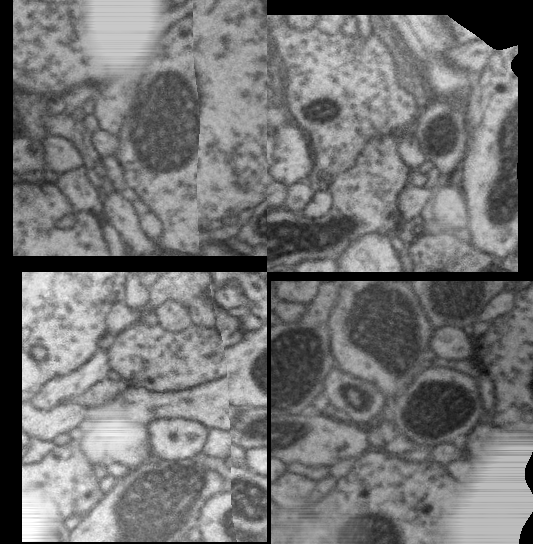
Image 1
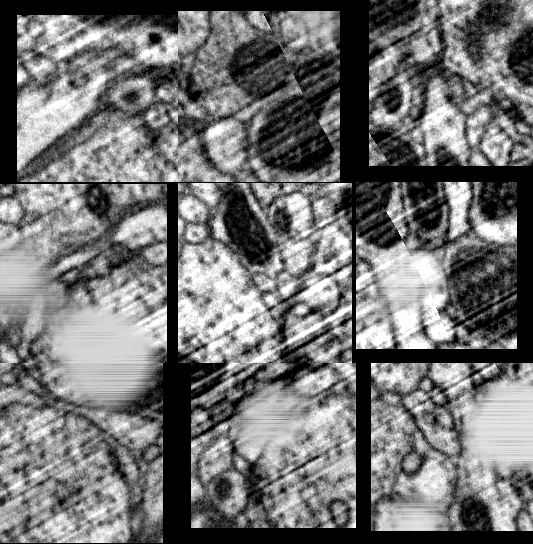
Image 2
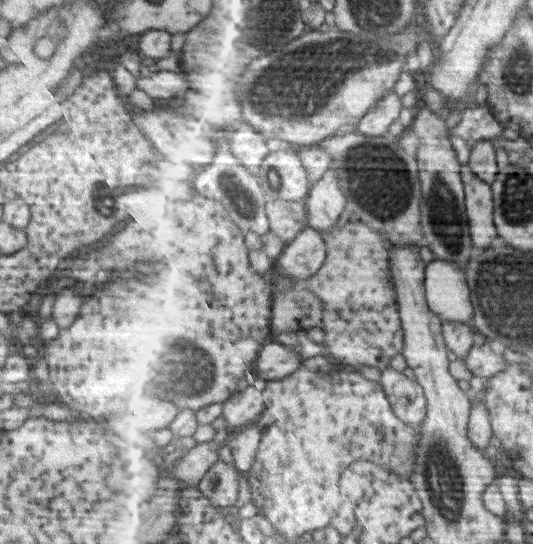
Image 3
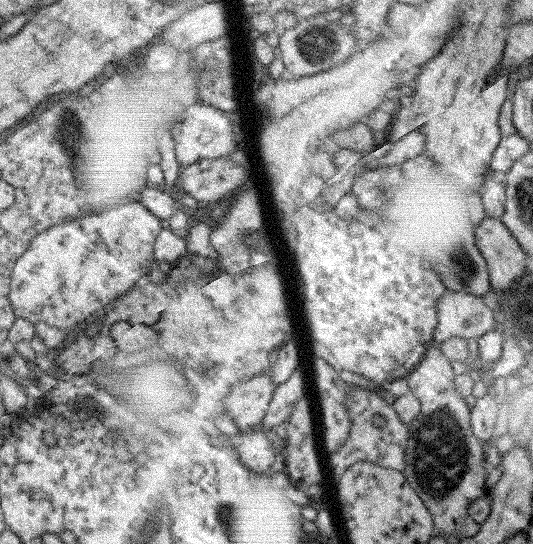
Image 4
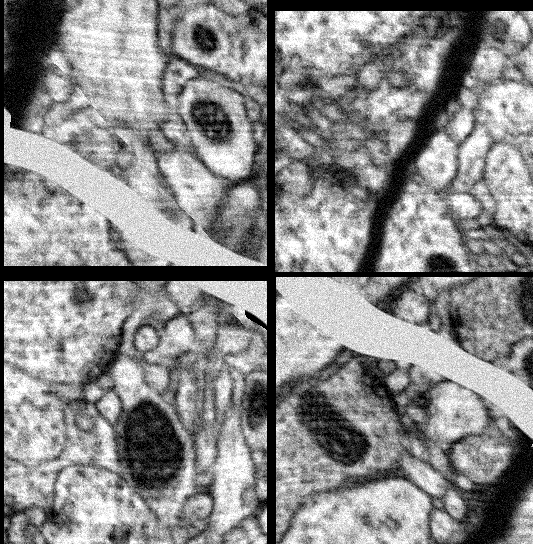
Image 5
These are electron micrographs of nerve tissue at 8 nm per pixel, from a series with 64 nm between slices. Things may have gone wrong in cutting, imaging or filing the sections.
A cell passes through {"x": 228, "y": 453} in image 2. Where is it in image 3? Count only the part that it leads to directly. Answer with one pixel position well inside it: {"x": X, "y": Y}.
{"x": 191, "y": 471}

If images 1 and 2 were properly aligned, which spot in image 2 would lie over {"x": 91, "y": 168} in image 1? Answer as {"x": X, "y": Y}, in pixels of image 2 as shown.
{"x": 230, "y": 431}

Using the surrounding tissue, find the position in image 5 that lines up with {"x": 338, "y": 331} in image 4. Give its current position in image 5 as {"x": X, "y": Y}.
{"x": 30, "y": 339}

